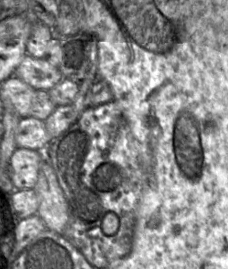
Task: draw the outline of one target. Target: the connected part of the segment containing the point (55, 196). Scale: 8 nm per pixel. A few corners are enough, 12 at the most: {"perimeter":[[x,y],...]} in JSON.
{"perimeter":[[47,159],[33,190],[37,215],[63,235],[68,203]]}

